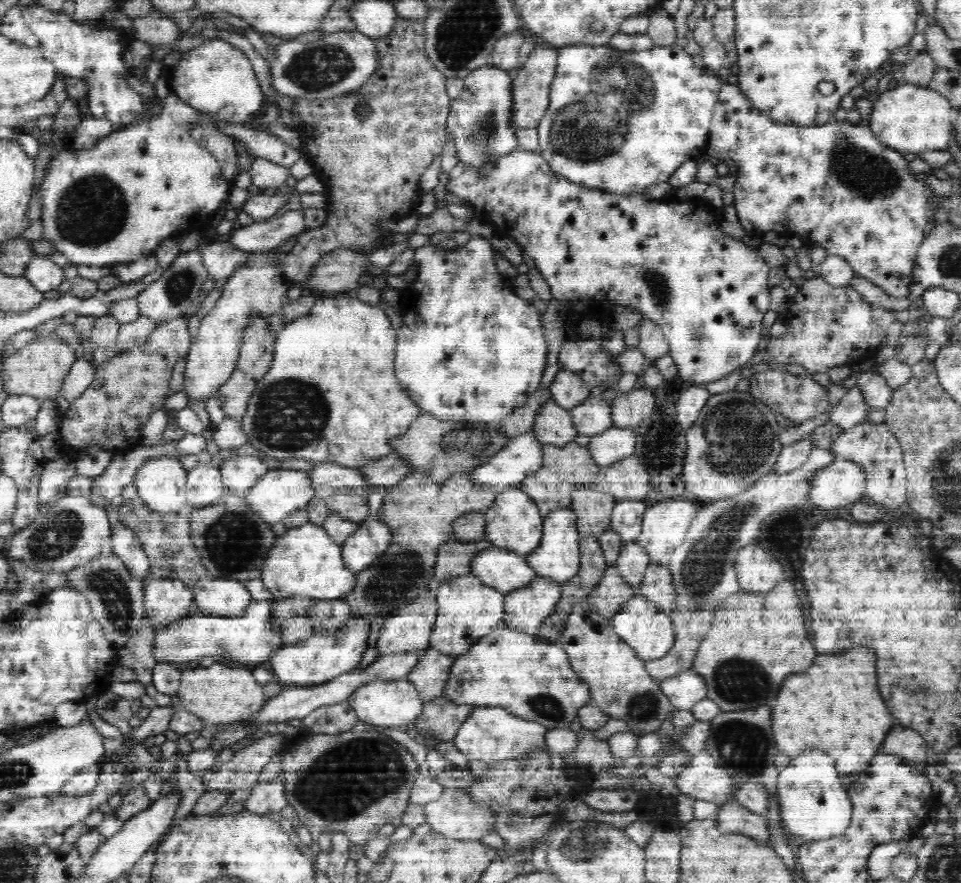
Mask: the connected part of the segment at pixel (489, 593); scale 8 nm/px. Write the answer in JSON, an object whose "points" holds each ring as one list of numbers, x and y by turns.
{"points":[[464,575,444,580,434,587,439,611,431,632,428,648,454,657,464,655,480,638,503,623,505,593,485,585,474,575]]}

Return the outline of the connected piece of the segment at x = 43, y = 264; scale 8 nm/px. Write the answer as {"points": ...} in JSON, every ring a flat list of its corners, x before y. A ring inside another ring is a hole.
{"points":[[48,256,34,257,28,263,23,277,27,278,40,292,57,289,64,280,62,268,50,261]]}

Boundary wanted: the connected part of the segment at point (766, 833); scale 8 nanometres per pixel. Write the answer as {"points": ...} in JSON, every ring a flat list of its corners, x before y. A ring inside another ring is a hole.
{"points":[[726,801,719,804,715,816,718,817,718,827,722,832,746,833,756,842,770,843,770,830,766,825,766,814,752,812,735,801]]}

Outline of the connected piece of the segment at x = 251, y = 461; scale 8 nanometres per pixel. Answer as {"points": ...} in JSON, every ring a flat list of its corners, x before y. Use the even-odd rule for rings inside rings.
{"points":[[232,454,219,466,226,489,244,492,259,482,268,472,268,465,261,455]]}

